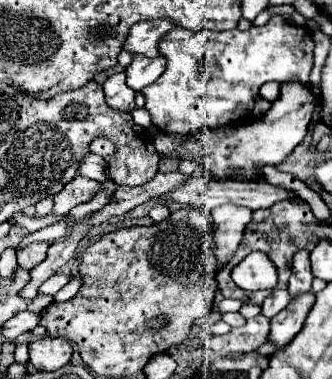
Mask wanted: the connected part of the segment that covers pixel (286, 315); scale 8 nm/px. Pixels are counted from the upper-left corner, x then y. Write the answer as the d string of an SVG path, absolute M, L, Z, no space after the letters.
M312 290L306 294L298 294L294 300L290 300L290 304L282 312L278 312L272 318L272 330L268 340L274 342L276 348L284 348L294 338L294 334L302 330L312 302L314 302Z

